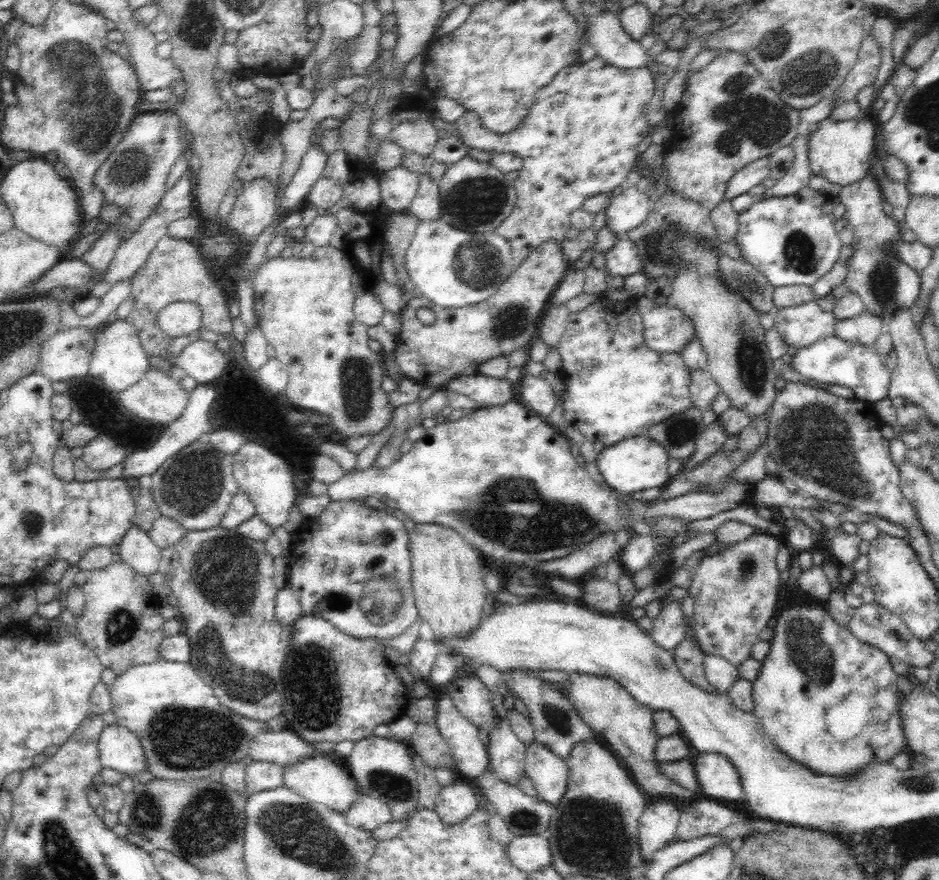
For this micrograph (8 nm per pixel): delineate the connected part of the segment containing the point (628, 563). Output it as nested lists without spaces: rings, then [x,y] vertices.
[[[635,534],[623,547],[620,563],[628,574],[636,573],[653,562],[656,552],[657,542],[653,537]]]

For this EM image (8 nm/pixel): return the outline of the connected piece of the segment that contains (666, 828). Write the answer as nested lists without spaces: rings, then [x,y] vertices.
[[[669,797],[649,800],[646,811],[637,824],[639,849],[644,863],[650,860],[655,852],[676,840],[680,814],[676,801]]]

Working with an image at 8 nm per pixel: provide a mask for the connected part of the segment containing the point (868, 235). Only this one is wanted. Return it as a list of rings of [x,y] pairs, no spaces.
[[[873,170],[869,171],[861,182],[841,188],[836,197],[846,209],[843,222],[853,228],[855,236],[852,248],[856,249],[848,264],[845,282],[847,288],[860,296],[866,310],[880,315],[885,320],[902,305],[912,307],[921,291],[920,273],[900,262],[885,248],[888,241],[900,239],[896,233],[899,223],[882,211],[884,195]]]

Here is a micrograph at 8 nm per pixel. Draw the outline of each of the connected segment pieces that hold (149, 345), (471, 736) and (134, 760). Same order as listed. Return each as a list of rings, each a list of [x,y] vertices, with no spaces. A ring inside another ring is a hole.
[[[163,237],[156,248],[150,252],[148,260],[132,276],[132,294],[136,301],[134,310],[125,318],[128,324],[138,330],[142,346],[149,356],[160,356],[167,360],[171,367],[176,366],[177,356],[168,353],[173,338],[161,329],[158,315],[168,304],[178,301],[192,301],[200,305],[202,327],[205,331],[218,333],[221,339],[234,342],[232,318],[229,315],[227,300],[222,290],[216,287],[216,276],[207,265],[196,245],[187,240],[176,240]]]
[[[448,694],[436,701],[437,729],[450,745],[458,770],[473,781],[489,766],[489,754],[476,728],[453,703]]]
[[[105,726],[99,736],[98,748],[102,766],[117,770],[124,777],[149,771],[138,737],[123,726]]]

